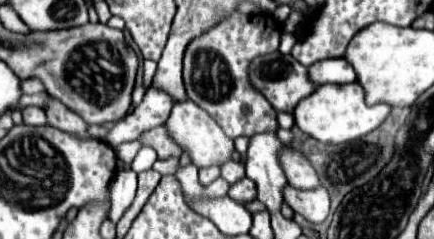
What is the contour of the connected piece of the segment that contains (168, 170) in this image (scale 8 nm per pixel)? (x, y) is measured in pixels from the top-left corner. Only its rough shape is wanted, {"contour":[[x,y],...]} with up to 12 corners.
{"contour":[[178,158],[156,160],[152,166],[162,176],[174,176]]}

